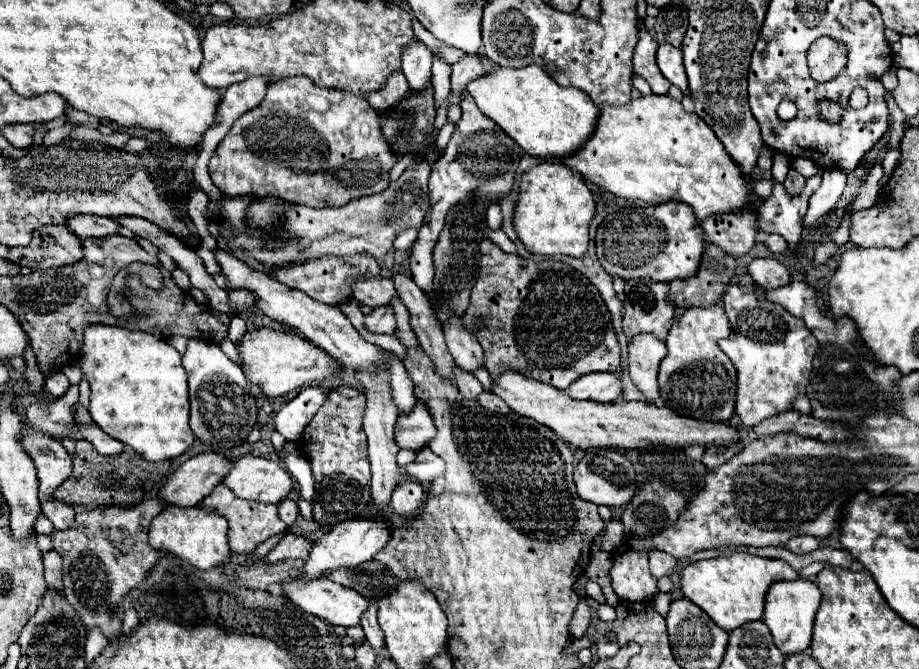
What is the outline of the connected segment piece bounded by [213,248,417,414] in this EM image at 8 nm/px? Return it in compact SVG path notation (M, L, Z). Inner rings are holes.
M221 248L213 250L217 262L223 268L223 274L229 280L229 288L233 290L249 290L255 294L255 304L257 308L273 318L273 320L281 320L291 324L293 328L297 328L299 332L303 332L315 346L319 346L321 350L325 350L333 360L337 360L343 368L351 368L355 372L379 372L381 370L381 362L385 364L387 376L389 376L389 384L391 384L391 394L393 394L393 402L399 408L399 414L409 414L415 404L417 404L417 396L415 396L415 384L409 378L409 374L405 372L403 362L389 350L383 350L375 344L369 344L367 340L363 340L363 336L353 328L353 324L349 322L349 318L339 310L339 306L325 306L321 302L315 302L313 298L305 296L305 292L293 290L293 288L285 288L283 284L279 284L277 280L273 280L269 274L257 272L251 266L247 266L245 262L241 262L239 258L235 258L233 254L227 254Z

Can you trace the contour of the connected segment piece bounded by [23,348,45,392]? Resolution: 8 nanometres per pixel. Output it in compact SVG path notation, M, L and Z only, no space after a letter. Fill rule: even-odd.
M27 348L25 352L25 362L27 362L27 372L23 374L23 378L29 382L29 390L31 392L41 392L43 390L43 380L45 380L45 374L37 368L37 362L35 362L35 356L31 352L31 348Z

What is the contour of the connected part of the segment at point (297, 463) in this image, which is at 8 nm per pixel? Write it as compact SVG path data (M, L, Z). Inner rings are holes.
M293 442L287 444L285 448L285 456L283 456L283 462L287 464L287 470L293 474L293 478L297 480L299 484L299 494L303 500L311 502L313 500L313 476L311 476L311 468L309 468L309 462L299 454L299 450L295 448Z

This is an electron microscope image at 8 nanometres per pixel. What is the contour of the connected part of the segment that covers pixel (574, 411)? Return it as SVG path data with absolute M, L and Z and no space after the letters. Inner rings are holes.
M505 372L499 380L493 382L493 394L501 396L515 412L521 416L533 418L539 424L549 426L561 440L567 440L575 448L607 448L617 446L625 450L643 450L655 444L669 448L685 448L691 444L701 446L731 446L741 440L741 430L727 422L703 422L687 416L679 416L671 408L649 404L649 402L625 402L615 400L609 404L593 400L573 400L563 390L557 390L549 384L539 384L527 380L517 372Z

